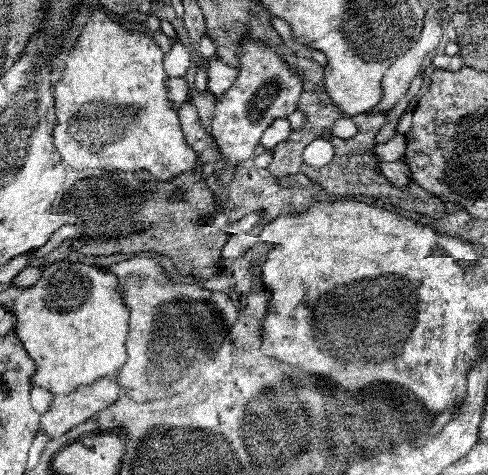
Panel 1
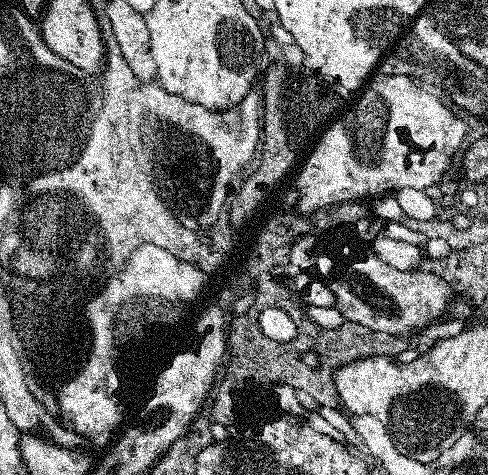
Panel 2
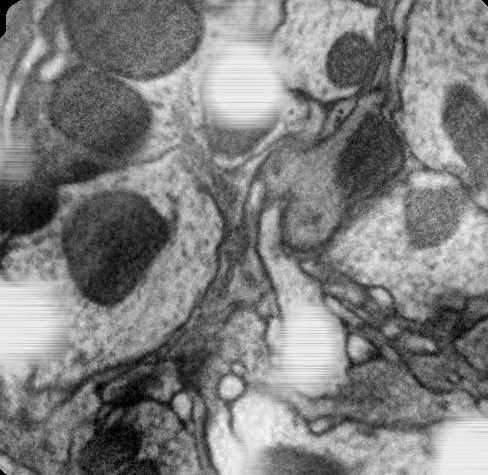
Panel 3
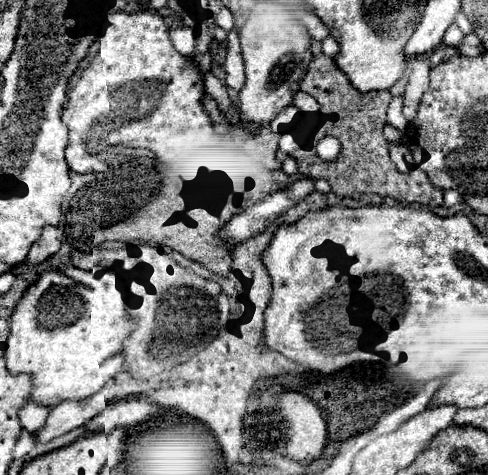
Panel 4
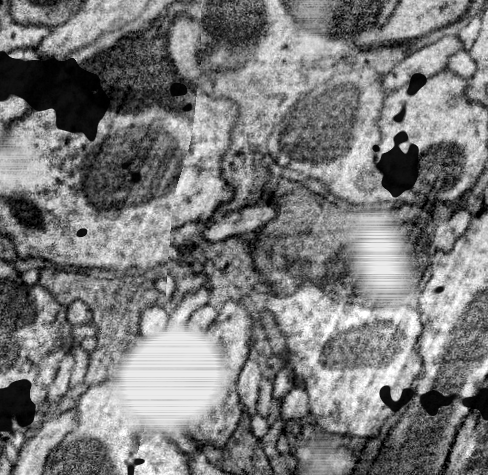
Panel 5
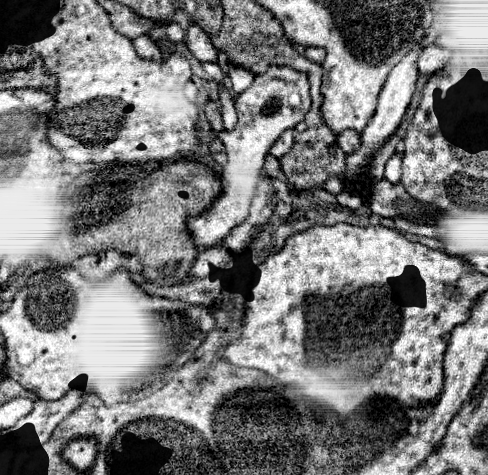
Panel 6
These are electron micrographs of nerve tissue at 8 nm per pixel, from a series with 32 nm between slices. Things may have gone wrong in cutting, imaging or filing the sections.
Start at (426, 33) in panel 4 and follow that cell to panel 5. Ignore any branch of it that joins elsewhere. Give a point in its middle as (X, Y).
(26, 473)

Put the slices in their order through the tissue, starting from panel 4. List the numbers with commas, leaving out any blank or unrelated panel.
4, 5, 2, 1, 3, 6

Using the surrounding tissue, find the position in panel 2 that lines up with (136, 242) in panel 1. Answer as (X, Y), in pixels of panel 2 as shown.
(275, 129)

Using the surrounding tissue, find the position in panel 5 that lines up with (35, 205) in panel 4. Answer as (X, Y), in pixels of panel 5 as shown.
(456, 279)

